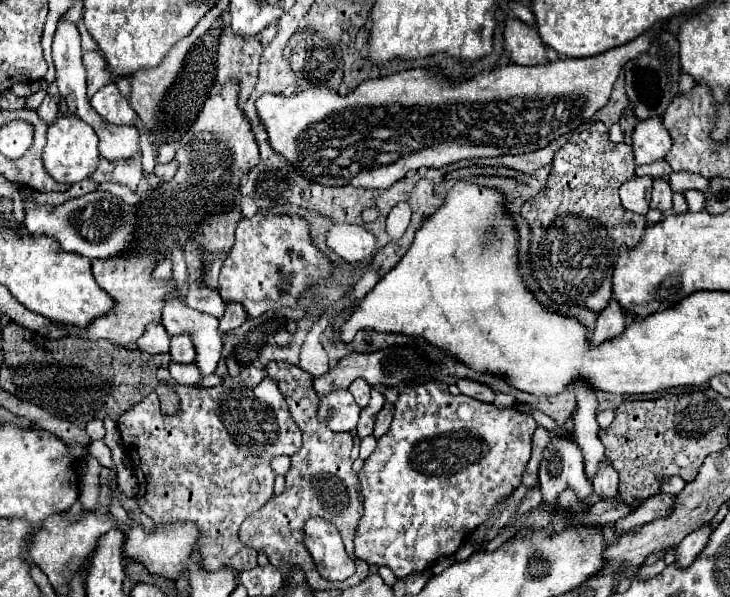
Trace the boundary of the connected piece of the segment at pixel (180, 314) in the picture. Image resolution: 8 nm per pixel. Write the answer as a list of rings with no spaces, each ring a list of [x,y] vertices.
[[[176,290],[164,306],[162,324],[170,336],[190,334],[196,350],[196,368],[200,370],[202,378],[216,372],[218,360],[222,358],[222,338],[218,332],[218,320],[214,316],[184,306]]]

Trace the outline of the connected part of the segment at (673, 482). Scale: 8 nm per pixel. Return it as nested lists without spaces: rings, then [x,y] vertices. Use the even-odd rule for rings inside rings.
[[[670,476],[662,482],[662,492],[682,492],[686,486],[686,480],[682,480],[680,476]]]

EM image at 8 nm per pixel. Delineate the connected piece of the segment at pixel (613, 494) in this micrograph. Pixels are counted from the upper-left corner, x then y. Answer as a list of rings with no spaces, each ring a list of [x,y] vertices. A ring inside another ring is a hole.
[[[604,464],[600,476],[592,482],[592,488],[600,500],[618,500],[618,472],[610,464]]]

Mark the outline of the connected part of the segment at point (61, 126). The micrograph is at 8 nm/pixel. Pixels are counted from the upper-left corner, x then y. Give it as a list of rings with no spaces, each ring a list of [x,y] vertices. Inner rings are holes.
[[[64,116],[58,118],[54,124],[48,126],[48,142],[44,148],[44,168],[46,172],[62,184],[78,184],[86,178],[90,178],[96,168],[98,168],[98,160],[100,160],[100,152],[98,152],[98,136],[94,134],[94,130],[82,122],[76,116]]]

